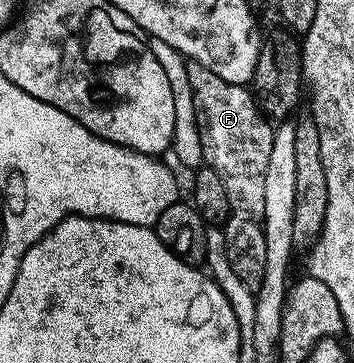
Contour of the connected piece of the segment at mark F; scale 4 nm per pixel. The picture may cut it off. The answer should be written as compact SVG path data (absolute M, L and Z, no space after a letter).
M188 60L186 66L204 162L221 177L230 208L236 214L262 214L265 207L265 171L269 168L276 126L264 117L254 92L247 85L225 83L221 75L213 75L209 67L197 61Z

